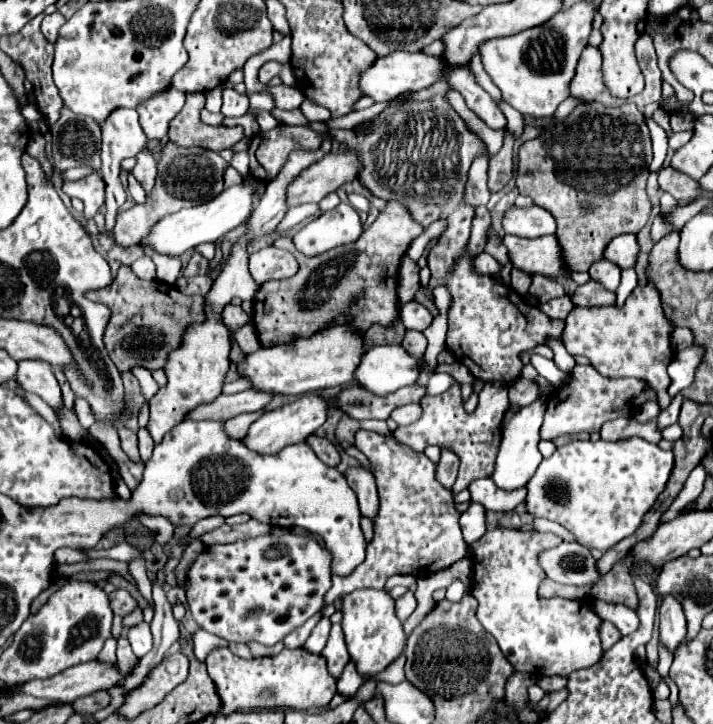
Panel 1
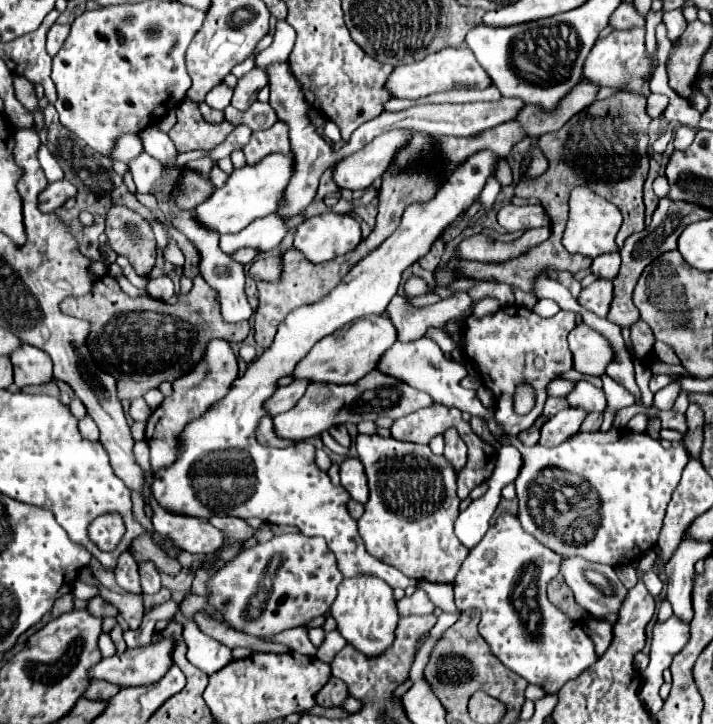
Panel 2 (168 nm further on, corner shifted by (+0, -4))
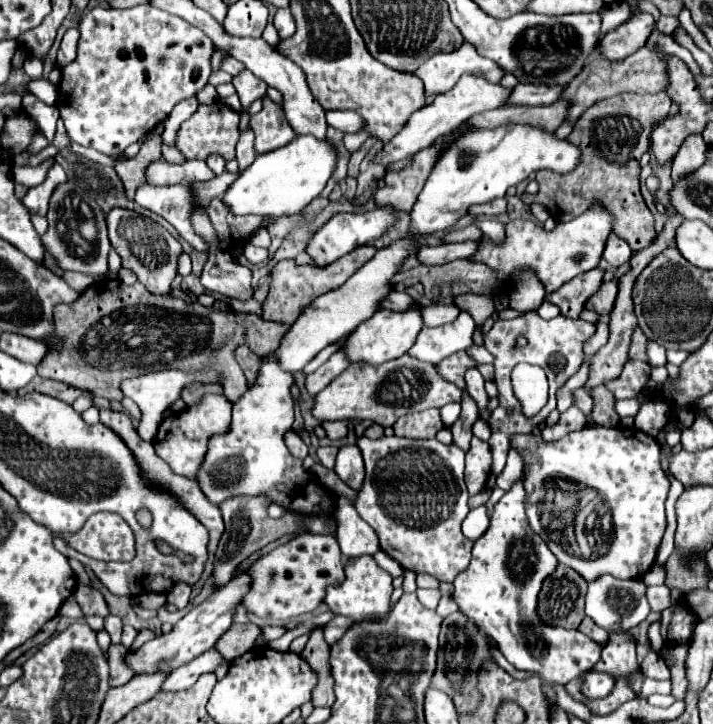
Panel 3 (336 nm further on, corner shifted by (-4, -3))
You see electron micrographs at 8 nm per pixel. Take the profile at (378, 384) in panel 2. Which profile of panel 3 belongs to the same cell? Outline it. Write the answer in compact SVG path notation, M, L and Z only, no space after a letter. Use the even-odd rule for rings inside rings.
M403 355L399 359L393 359L389 363L383 363L381 367L373 367L369 363L353 363L349 369L345 369L345 375L339 375L325 387L325 391L317 393L313 415L319 421L337 421L337 419L371 419L381 427L391 427L401 415L411 411L425 411L431 407L441 409L447 403L459 403L461 401L461 389L447 379L443 379L437 373L437 365L423 363L419 359L413 359L411 355Z

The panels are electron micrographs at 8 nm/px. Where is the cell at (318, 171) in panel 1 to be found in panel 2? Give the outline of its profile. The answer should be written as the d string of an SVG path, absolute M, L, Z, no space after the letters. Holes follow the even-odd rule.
M397 130L377 136L373 142L343 158L333 168L333 182L347 190L365 190L389 168L393 154L409 142L411 130Z

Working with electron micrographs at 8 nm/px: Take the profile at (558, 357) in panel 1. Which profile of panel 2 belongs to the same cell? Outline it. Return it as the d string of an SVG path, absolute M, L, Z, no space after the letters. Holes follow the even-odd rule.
M603 374L603 376L599 376L601 380L603 380L603 390L605 390L605 396L607 396L607 404L609 404L609 408L607 408L607 412L605 412L605 420L603 420L603 424L601 424L601 430L609 430L609 424L613 422L613 414L615 414L615 410L619 410L619 408L625 408L625 406L633 406L635 404L635 396L627 390L627 388L623 388L621 384L617 384L613 378L609 378L607 374Z

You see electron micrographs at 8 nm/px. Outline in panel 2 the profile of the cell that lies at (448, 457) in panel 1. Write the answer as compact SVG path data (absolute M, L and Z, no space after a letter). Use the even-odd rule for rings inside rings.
M445 432L443 438L445 438L443 456L453 464L455 472L461 472L461 468L467 462L467 446L465 446L465 442L459 438L457 432Z

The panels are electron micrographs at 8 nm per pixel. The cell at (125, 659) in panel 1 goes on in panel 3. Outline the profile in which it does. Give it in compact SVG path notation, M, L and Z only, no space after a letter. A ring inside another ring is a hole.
M115 615L105 617L105 629L111 635L113 643L121 643L121 619Z

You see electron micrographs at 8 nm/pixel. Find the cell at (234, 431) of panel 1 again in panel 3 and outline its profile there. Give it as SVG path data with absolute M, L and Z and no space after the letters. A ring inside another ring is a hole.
M289 431L287 435L285 435L285 445L289 447L289 451L291 451L291 455L295 455L297 459L305 459L307 457L307 445L303 443L303 439L297 435L297 433L293 433L293 431Z

